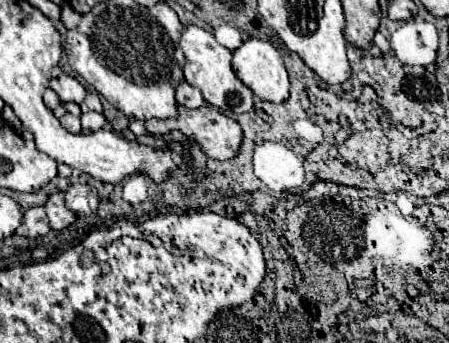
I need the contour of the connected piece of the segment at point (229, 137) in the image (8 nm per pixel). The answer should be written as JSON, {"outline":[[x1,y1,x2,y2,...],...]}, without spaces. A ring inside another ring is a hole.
{"outline":[[179,105,177,111,179,111,179,115,175,119,167,119,167,121,163,121,163,119,145,119,143,125,157,139,161,139,163,135,177,129,187,137,187,141,197,143,197,147,201,147,201,151,207,157,213,157,213,159,223,161,223,159,231,159,231,157,237,155,239,145,241,145,241,137,243,137,243,131,241,131,237,121,229,119,227,115,223,115,221,111,217,111,215,107,209,107,209,105,203,105,199,109,187,109,187,107]]}

